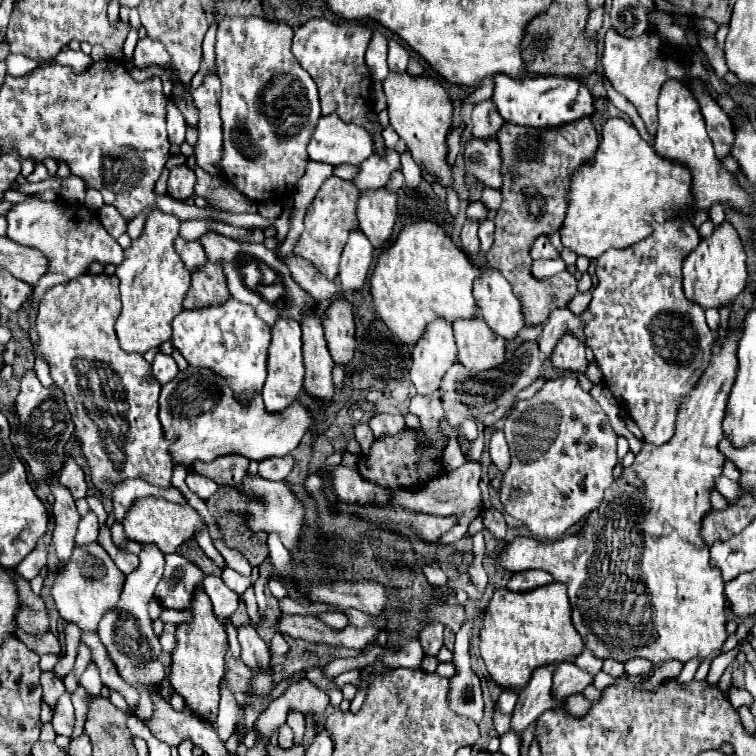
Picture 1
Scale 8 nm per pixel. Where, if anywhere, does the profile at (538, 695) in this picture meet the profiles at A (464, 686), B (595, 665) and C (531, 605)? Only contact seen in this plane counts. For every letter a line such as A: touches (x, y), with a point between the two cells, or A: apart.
A: apart
B: apart
C: touches (533, 671)

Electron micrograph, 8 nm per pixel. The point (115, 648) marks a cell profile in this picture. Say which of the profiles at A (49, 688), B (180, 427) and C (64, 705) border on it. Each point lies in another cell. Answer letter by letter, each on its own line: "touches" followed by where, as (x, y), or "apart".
A: apart
B: apart
C: apart

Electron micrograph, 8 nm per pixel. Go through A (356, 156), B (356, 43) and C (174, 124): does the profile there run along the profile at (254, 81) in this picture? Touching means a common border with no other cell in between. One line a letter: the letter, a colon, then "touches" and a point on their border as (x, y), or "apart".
A: touches (311, 137)
B: touches (307, 72)
C: apart

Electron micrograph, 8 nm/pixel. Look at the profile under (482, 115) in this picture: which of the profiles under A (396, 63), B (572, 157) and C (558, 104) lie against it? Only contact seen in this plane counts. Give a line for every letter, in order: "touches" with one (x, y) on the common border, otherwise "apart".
A: apart
B: touches (499, 129)
C: touches (497, 110)

